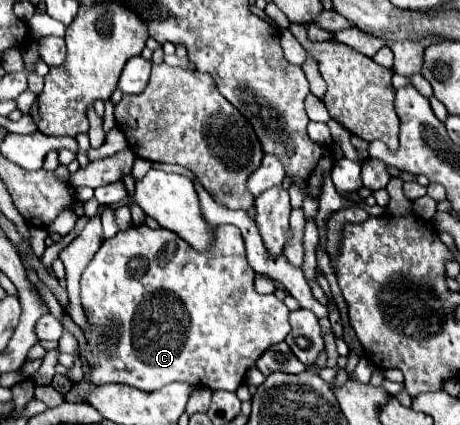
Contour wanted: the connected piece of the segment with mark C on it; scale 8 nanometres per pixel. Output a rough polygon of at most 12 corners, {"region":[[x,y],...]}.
{"region":[[133,225],[81,275],[93,383],[237,391],[291,331],[239,229]]}

